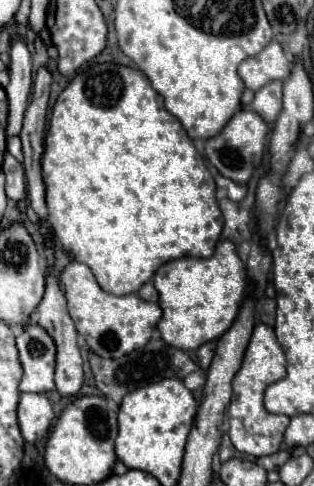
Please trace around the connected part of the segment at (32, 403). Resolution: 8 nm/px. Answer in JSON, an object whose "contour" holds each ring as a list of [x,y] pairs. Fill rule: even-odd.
{"contour":[[[22,393],[18,401],[18,423],[24,439],[28,443],[44,437],[54,419],[52,405],[46,395]]]}

